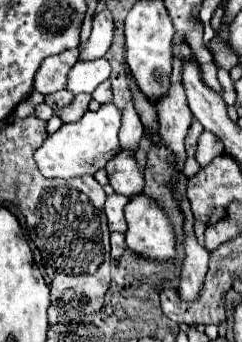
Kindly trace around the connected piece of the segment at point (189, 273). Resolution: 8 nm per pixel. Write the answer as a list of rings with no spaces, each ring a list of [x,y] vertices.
[[[186,199],[180,201],[180,209],[184,211],[184,217],[186,217],[186,241],[184,241],[186,259],[184,259],[184,269],[182,269],[182,277],[178,283],[178,291],[180,291],[180,299],[190,303],[192,299],[196,299],[196,295],[200,295],[204,287],[204,275],[208,273],[210,253],[196,241],[196,235],[192,231],[194,217],[190,211],[190,203]]]

